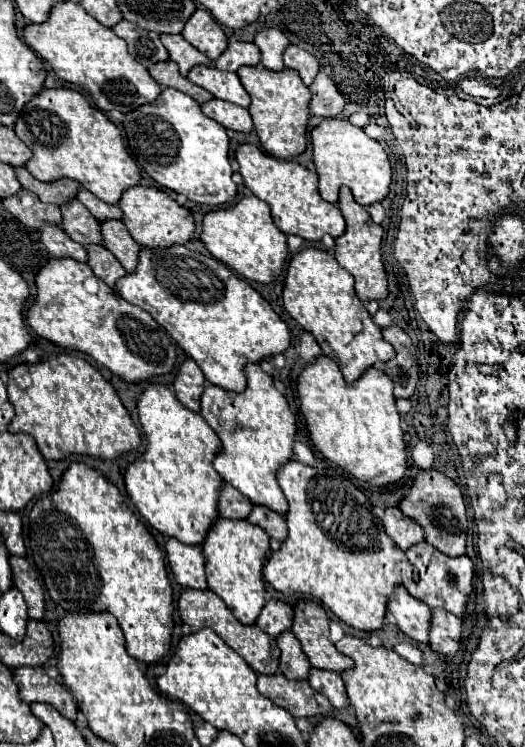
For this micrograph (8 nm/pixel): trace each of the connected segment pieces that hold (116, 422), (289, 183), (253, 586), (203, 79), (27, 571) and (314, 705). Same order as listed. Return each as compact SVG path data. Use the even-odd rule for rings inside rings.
M59 353L55 357L45 357L33 363L33 373L29 371L27 363L19 363L9 371L7 383L9 401L15 407L15 417L9 423L11 433L27 433L37 441L37 447L45 459L63 459L69 453L93 455L103 459L115 459L123 451L131 451L139 447L141 437L137 427L133 425L127 409L119 401L115 389L103 375L85 359L79 359L71 353Z
M239 145L235 151L235 159L239 163L239 173L245 185L253 195L269 203L271 217L283 233L293 233L309 241L321 241L325 233L329 233L331 237L339 237L345 231L345 221L339 207L323 201L317 191L317 173L305 169L297 161L275 159L255 145Z
M217 517L209 527L209 533L201 547L205 553L205 573L209 589L225 601L225 605L241 623L255 623L261 605L265 605L261 567L269 553L269 535L249 521L229 521L225 517Z
M197 65L197 69L191 69L187 75L189 81L193 81L195 85L201 85L203 89L207 89L213 97L247 107L249 105L249 95L243 89L237 73L231 71L221 71L217 67L203 67Z
M9 557L9 565L13 571L13 585L23 593L27 603L27 613L31 619L41 619L45 605L43 605L43 589L37 581L37 569L23 557Z
M275 673L273 677L257 675L257 689L293 717L331 715L333 711L331 703L321 693L311 689L307 681L287 679L283 673Z

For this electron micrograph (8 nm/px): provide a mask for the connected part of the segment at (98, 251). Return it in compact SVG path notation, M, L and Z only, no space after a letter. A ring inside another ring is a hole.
M89 243L87 247L87 265L93 269L95 277L105 281L109 287L115 285L117 277L123 277L127 271L121 267L121 263L113 257L111 251L107 251L103 245Z

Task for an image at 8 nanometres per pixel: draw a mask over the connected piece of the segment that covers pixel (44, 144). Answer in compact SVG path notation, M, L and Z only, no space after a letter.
M41 89L15 121L17 137L33 151L25 167L39 181L71 177L105 203L117 203L127 187L139 183L141 173L125 149L119 129L75 89Z

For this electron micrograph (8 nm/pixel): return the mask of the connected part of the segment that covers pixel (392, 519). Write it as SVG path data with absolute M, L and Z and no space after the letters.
M387 507L381 517L385 533L397 543L399 549L409 549L411 545L423 541L423 529L417 521L405 517L397 507Z

